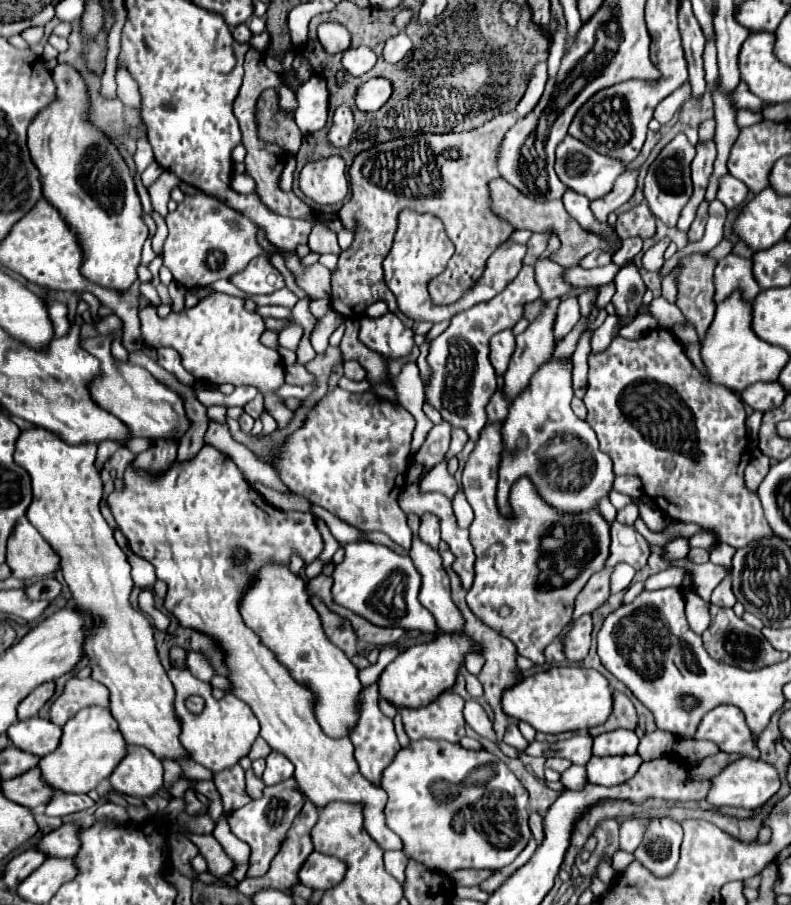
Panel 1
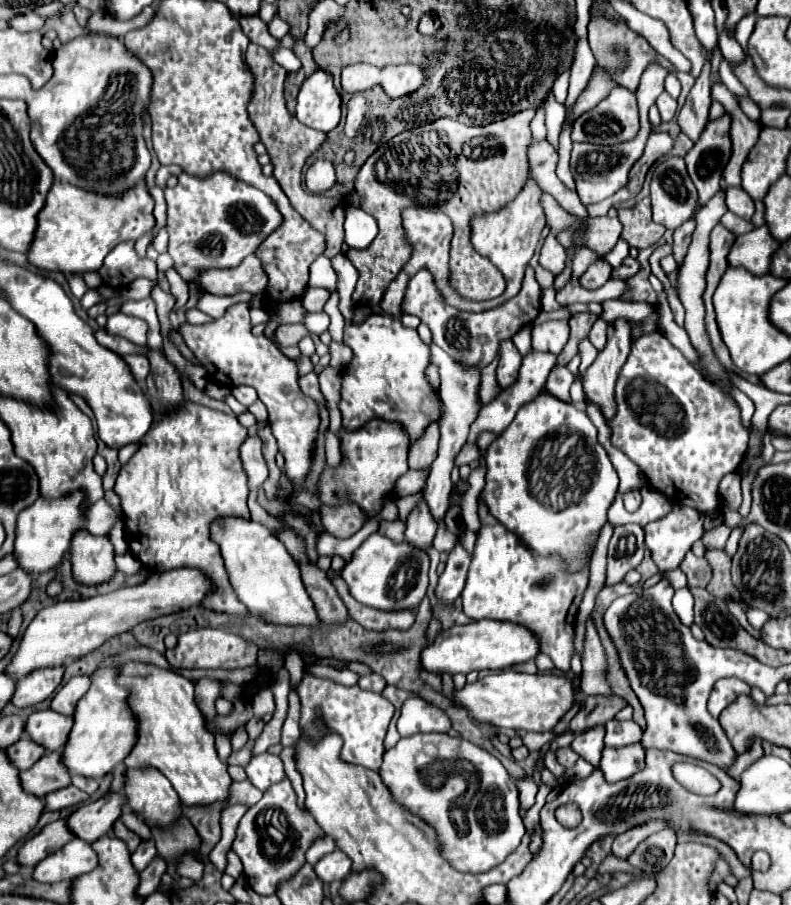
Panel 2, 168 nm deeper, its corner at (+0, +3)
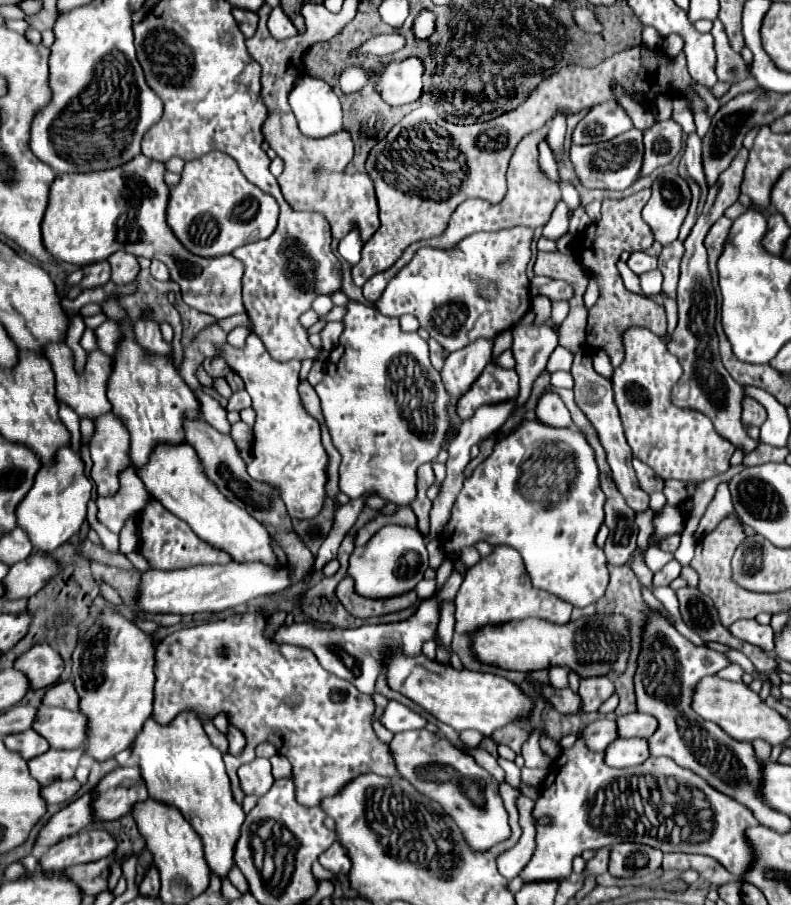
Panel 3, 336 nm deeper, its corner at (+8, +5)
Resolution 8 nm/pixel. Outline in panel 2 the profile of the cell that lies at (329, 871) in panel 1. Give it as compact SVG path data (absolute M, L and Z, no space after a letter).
M335 849L333 853L325 855L317 865L315 865L315 873L319 875L319 879L323 879L325 883L331 883L335 879L345 879L351 873L351 859Z

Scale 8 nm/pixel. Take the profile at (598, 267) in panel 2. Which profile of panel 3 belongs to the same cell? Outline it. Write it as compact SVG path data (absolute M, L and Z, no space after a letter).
M551 281L543 287L531 287L533 295L547 295L551 301L559 299L571 299L573 297L573 287L567 281Z

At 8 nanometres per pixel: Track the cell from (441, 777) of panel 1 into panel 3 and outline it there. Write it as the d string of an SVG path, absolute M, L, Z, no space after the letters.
M421 731L397 733L389 743L389 753L403 779L407 779L421 795L437 801L443 811L457 823L465 843L473 851L487 851L497 843L511 837L509 815L499 795L499 783L493 781L491 773L477 765L477 761L465 751L455 747L449 739Z

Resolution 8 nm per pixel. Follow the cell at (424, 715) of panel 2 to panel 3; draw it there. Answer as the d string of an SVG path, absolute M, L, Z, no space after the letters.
M389 701L387 709L381 717L381 723L391 733L401 733L401 731L409 731L409 729L423 729L427 725L427 721L419 713L411 711L409 707L405 707L399 701Z

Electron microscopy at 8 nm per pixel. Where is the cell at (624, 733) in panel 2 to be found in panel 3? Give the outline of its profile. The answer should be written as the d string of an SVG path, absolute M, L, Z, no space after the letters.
M629 713L617 717L617 735L619 737L651 737L657 729L657 721L645 713Z

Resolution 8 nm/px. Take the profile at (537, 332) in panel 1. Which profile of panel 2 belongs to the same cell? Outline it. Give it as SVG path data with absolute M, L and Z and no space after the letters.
M531 351L527 357L523 357L523 365L521 365L521 369L519 369L519 379L517 379L517 383L515 383L513 387L509 387L509 389L503 389L493 401L489 401L489 403L481 409L479 417L477 417L475 423L471 425L471 433L469 433L467 443L475 445L477 439L479 439L479 435L485 433L485 431L495 433L495 435L503 433L505 427L509 427L509 423L513 421L515 413L517 413L525 403L533 401L533 399L539 395L539 391L541 391L541 387L545 385L545 379L547 379L551 367L555 365L555 359L557 359L555 355L551 355L551 353L539 353L539 351Z

